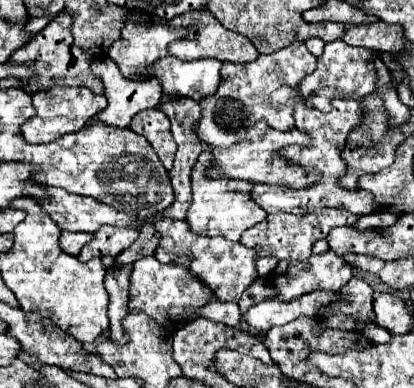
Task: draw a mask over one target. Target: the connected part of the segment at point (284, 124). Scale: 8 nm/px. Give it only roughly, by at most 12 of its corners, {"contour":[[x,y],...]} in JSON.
{"contour":[[305,42],[223,64],[195,134],[229,148],[259,120],[291,130],[269,96],[315,70]]}

